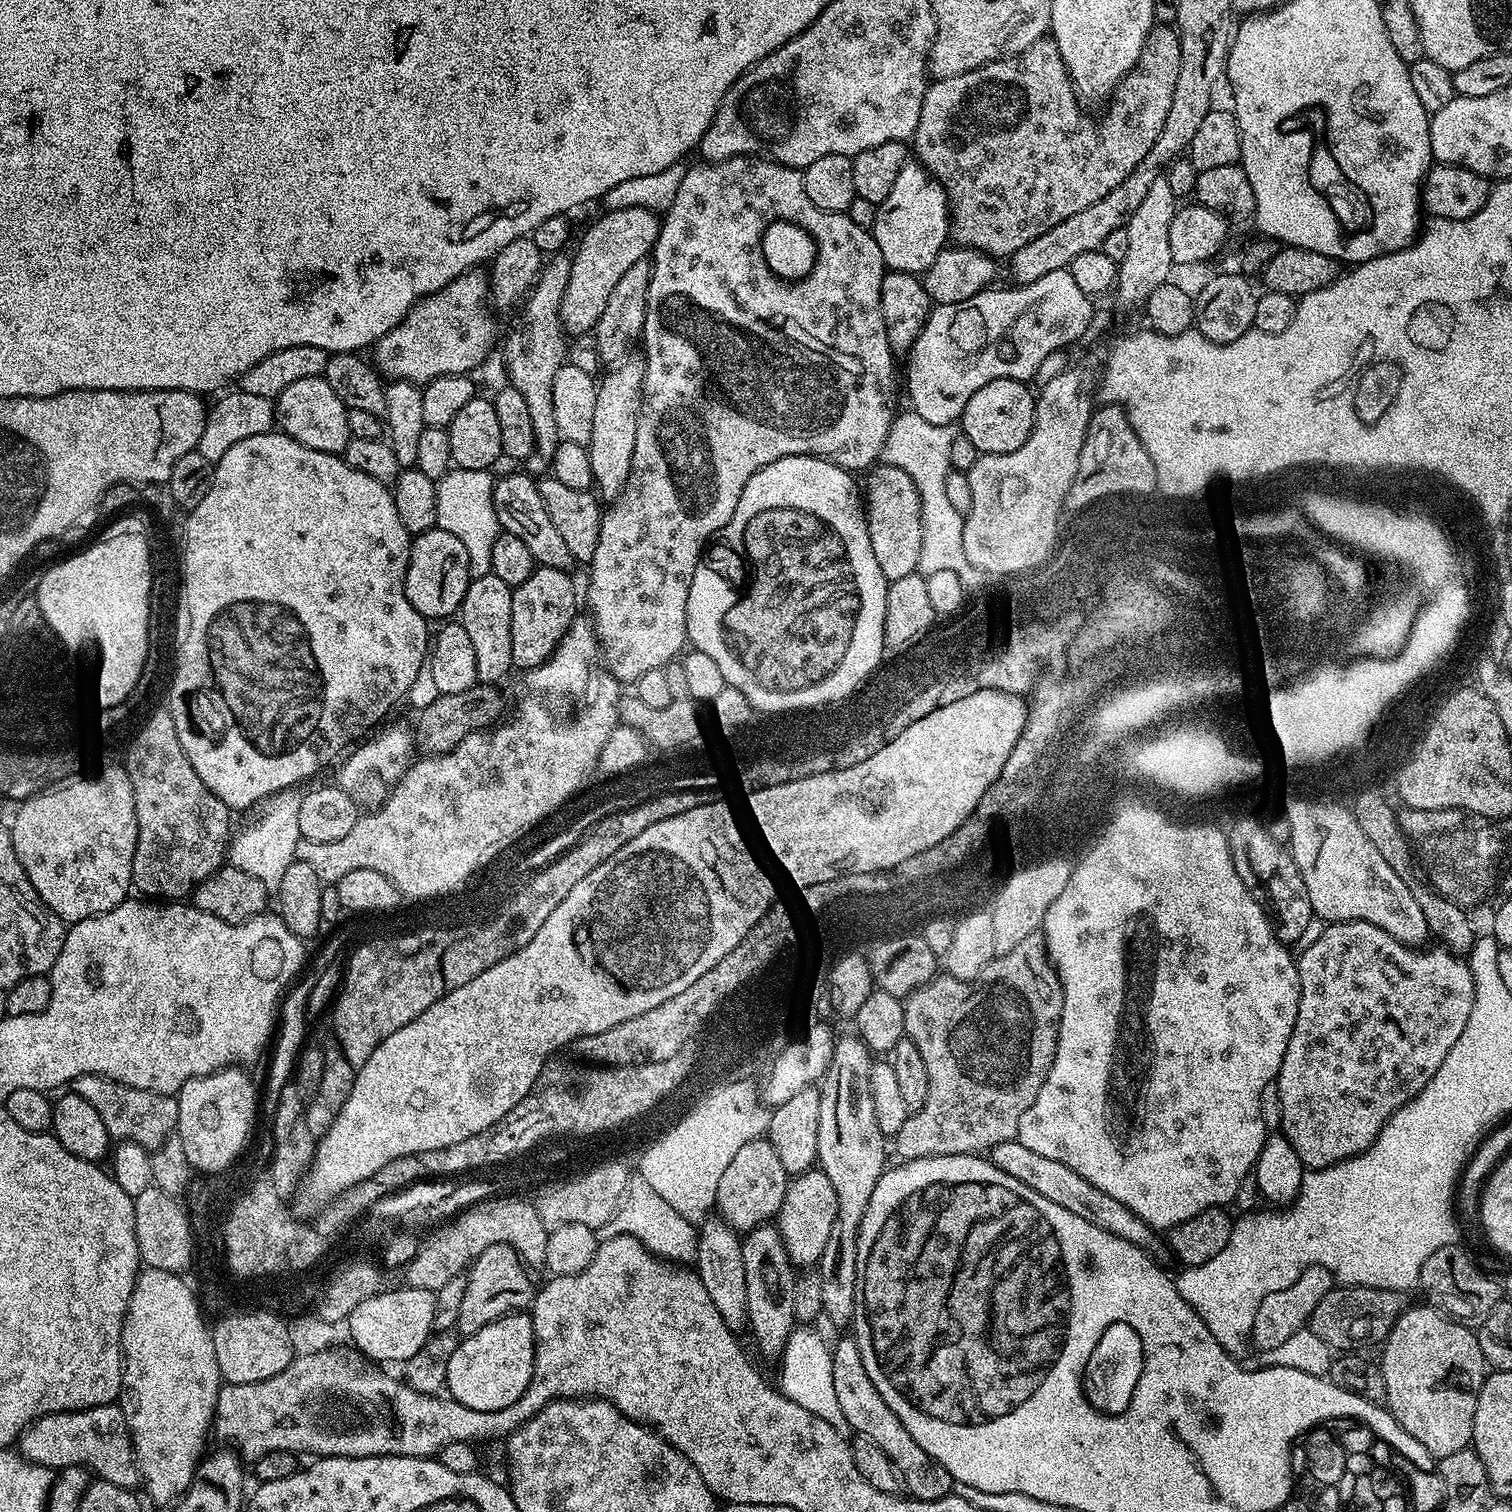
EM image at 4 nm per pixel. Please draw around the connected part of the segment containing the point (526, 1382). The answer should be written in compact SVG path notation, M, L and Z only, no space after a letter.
M513 1312L512 1315L504 1316L493 1324L482 1326L482 1330L478 1330L473 1336L463 1337L457 1343L454 1354L450 1354L450 1362L446 1366L447 1395L472 1412L493 1412L518 1402L526 1386L530 1386L535 1345L532 1317L524 1312Z

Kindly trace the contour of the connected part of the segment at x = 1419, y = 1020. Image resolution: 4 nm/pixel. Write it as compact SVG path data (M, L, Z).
M1338 920L1324 926L1324 929L1311 937L1312 944L1303 945L1304 953L1298 956L1296 969L1300 975L1300 1001L1298 1002L1298 1018L1294 1022L1294 1030L1290 1034L1290 1042L1286 1046L1286 1054L1282 1058L1280 1073L1274 1081L1274 1092L1280 1099L1279 1131L1298 1150L1298 1158L1302 1158L1305 1169L1328 1168L1351 1156L1364 1152L1378 1138L1385 1122L1403 1105L1409 1104L1438 1074L1438 1066L1446 1062L1446 1054L1450 1054L1450 1046L1458 1042L1462 1030L1466 1030L1466 1021L1470 1018L1470 1010L1474 1008L1474 978L1468 969L1467 959L1461 958L1447 947L1428 948L1429 946L1409 946L1400 944L1386 930L1361 920Z

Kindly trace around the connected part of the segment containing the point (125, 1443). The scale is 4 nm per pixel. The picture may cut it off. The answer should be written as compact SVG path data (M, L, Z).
M119 1403L103 1404L93 1408L83 1408L77 1412L51 1412L48 1416L40 1416L24 1429L18 1441L19 1455L25 1460L41 1464L53 1470L82 1466L87 1468L93 1477L114 1483L129 1489L135 1489L138 1484L138 1469L134 1463L132 1451L132 1435L126 1426L126 1418L122 1414Z

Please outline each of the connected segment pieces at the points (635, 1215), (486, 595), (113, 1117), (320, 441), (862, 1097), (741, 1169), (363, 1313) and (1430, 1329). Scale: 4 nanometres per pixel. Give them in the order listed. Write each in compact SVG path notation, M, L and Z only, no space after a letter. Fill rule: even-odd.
M634 1175L634 1185L626 1203L617 1208L616 1213L602 1227L595 1229L599 1241L609 1240L615 1236L633 1236L642 1242L658 1257L669 1262L688 1262L695 1257L696 1241L698 1239L697 1225L686 1222L678 1210L674 1210L658 1193L643 1179ZM688 1260L688 1261L684 1261Z
M494 575L477 576L468 583L466 598L460 604L458 622L466 626L466 635L474 646L477 660L477 681L492 686L508 671L513 671L512 647L510 646L510 610L512 609L512 587Z
M93 1072L74 1078L70 1090L78 1094L78 1098L86 1098L86 1102L90 1102L94 1110L98 1110L113 1141L132 1141L147 1150L155 1150L162 1146L162 1142L166 1142L168 1136L176 1132L178 1102L175 1095L163 1096L150 1090L138 1090L134 1086L120 1084Z
M323 376L301 378L299 382L286 386L286 390L282 390L282 394L275 397L274 403L276 406L276 428L284 435L302 442L302 446L310 446L310 450L340 454L353 438L350 424L347 422L349 409L342 402L342 398L338 398L338 394L334 394L330 382L326 382Z
M855 1035L840 1036L836 1053L824 1074L820 1090L820 1117L818 1118L819 1171L830 1178L834 1194L838 1194L838 1214L830 1226L830 1239L818 1271L822 1278L823 1315L829 1316L838 1327L847 1329L856 1315L856 1283L858 1282L858 1234L870 1194L878 1186L878 1178L886 1170L884 1144L886 1137L880 1132L878 1118L874 1118L874 1094L870 1088L870 1074L874 1063L868 1051Z
M767 1138L751 1140L742 1146L742 1150L738 1150L738 1154L734 1154L730 1166L726 1166L718 1182L715 1211L737 1233L746 1233L779 1217L789 1183L790 1174L786 1166L782 1166L772 1143Z
M392 1286L374 1298L366 1298L362 1306L358 1306L348 1315L346 1321L348 1332L352 1335L353 1342L357 1344L355 1347L369 1361L409 1360L414 1354L424 1351L424 1343L433 1335L435 1295L430 1290L421 1288L399 1287Z
M1405 1307L1404 1313L1398 1318L1398 1322L1394 1322L1387 1338L1382 1342L1378 1363L1386 1382L1388 1411L1396 1419L1398 1426L1402 1426L1406 1434L1410 1434L1410 1438L1418 1438L1418 1442L1426 1446L1433 1458L1439 1458L1446 1454L1458 1454L1458 1450L1471 1445L1474 1410L1486 1379L1486 1365L1480 1349L1479 1335L1473 1329L1471 1332L1467 1323L1445 1316L1439 1308L1423 1307Z

